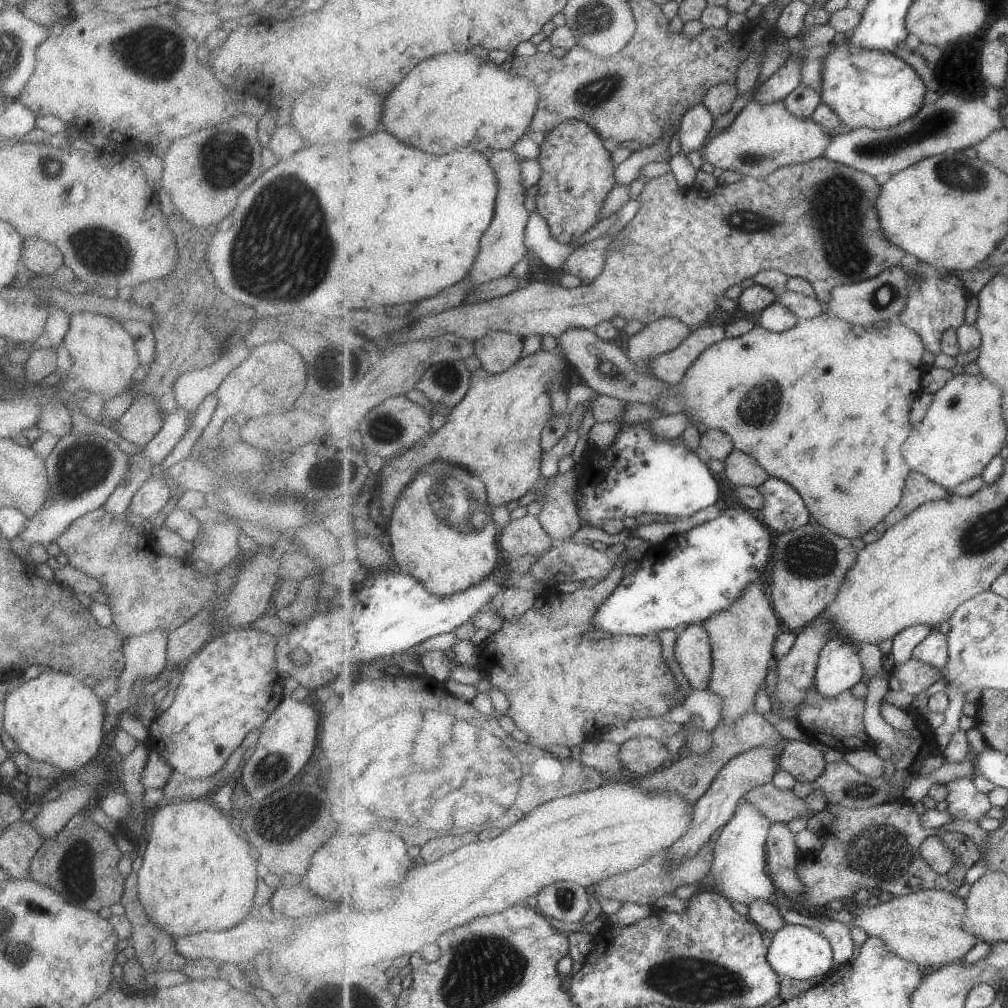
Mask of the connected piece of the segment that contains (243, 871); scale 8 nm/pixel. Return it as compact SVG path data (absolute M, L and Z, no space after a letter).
M207 798L201 799L185 799L184 801L176 800L172 802L164 802L155 807L154 818L152 818L152 830L150 830L150 838L146 846L144 858L142 859L142 867L137 872L138 881L137 888L139 893L139 900L148 918L152 920L154 926L160 926L162 930L166 930L170 937L174 936L188 936L194 932L203 931L220 931L234 928L244 919L250 916L250 910L254 906L254 896L256 896L257 887L257 865L258 857L249 844L249 842L242 838L242 835L237 830L236 822L230 820L228 814L222 812Z

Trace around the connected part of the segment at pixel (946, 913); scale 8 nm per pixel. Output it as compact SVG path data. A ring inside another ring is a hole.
M918 890L905 896L893 896L878 906L850 903L850 908L854 910L853 927L862 927L869 937L880 936L898 956L917 963L925 971L962 962L980 942L985 942L965 928L969 910L966 898L948 890Z

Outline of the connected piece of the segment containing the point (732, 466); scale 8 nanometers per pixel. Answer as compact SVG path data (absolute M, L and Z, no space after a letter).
M736 449L724 462L727 478L737 487L763 487L773 476L751 454Z

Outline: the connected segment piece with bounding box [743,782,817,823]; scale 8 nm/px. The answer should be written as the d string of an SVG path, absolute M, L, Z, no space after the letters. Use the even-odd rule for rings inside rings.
M774 782L760 785L746 794L743 801L752 801L774 823L788 823L805 816L814 818L816 812L795 789L780 789Z

